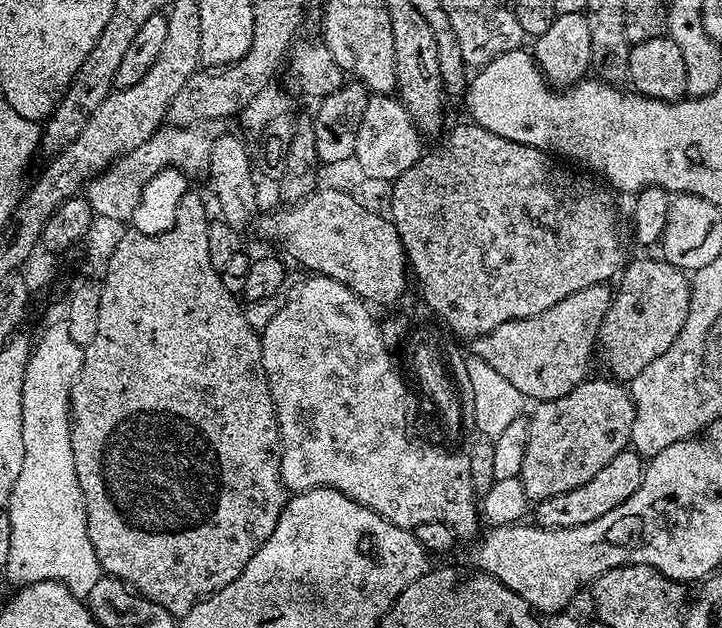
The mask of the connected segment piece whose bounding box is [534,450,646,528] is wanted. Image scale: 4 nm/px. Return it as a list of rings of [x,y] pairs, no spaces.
[[[635,450],[614,454],[614,458],[610,458],[610,462],[602,466],[602,470],[594,474],[594,478],[590,478],[590,482],[582,482],[582,486],[574,490],[566,490],[566,494],[554,494],[539,501],[534,508],[535,523],[542,528],[569,528],[595,522],[598,518],[602,518],[602,514],[610,514],[614,506],[622,506],[622,502],[626,502],[626,498],[630,498],[630,494],[638,490],[644,477],[645,467],[645,461]]]

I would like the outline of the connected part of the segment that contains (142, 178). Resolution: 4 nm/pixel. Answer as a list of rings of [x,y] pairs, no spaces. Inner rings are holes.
[[[161,126],[156,129],[155,134],[146,138],[146,142],[142,142],[142,146],[138,146],[138,150],[130,150],[124,156],[119,156],[111,166],[99,176],[94,177],[86,186],[86,199],[93,213],[97,217],[105,216],[108,220],[131,221],[134,206],[138,206],[140,201],[140,191],[146,186],[146,182],[150,182],[150,178],[154,178],[154,174],[167,168],[179,168],[185,174],[203,173],[208,166],[210,151],[210,140],[209,137],[204,137],[204,130],[200,126]]]

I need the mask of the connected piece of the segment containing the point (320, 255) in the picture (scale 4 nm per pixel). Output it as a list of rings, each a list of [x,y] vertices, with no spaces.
[[[323,188],[316,189],[296,204],[263,213],[256,222],[261,236],[282,246],[292,259],[308,268],[307,271],[342,282],[367,303],[392,304],[398,301],[406,288],[408,267],[397,228],[389,217],[382,217],[366,208],[348,193],[336,188]]]

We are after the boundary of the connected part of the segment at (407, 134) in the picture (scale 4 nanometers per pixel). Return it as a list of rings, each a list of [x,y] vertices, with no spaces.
[[[372,94],[366,102],[366,110],[362,110],[362,122],[356,127],[356,154],[354,164],[360,167],[364,176],[372,180],[397,180],[422,155],[422,137],[416,123],[404,109],[403,103],[392,94]]]

